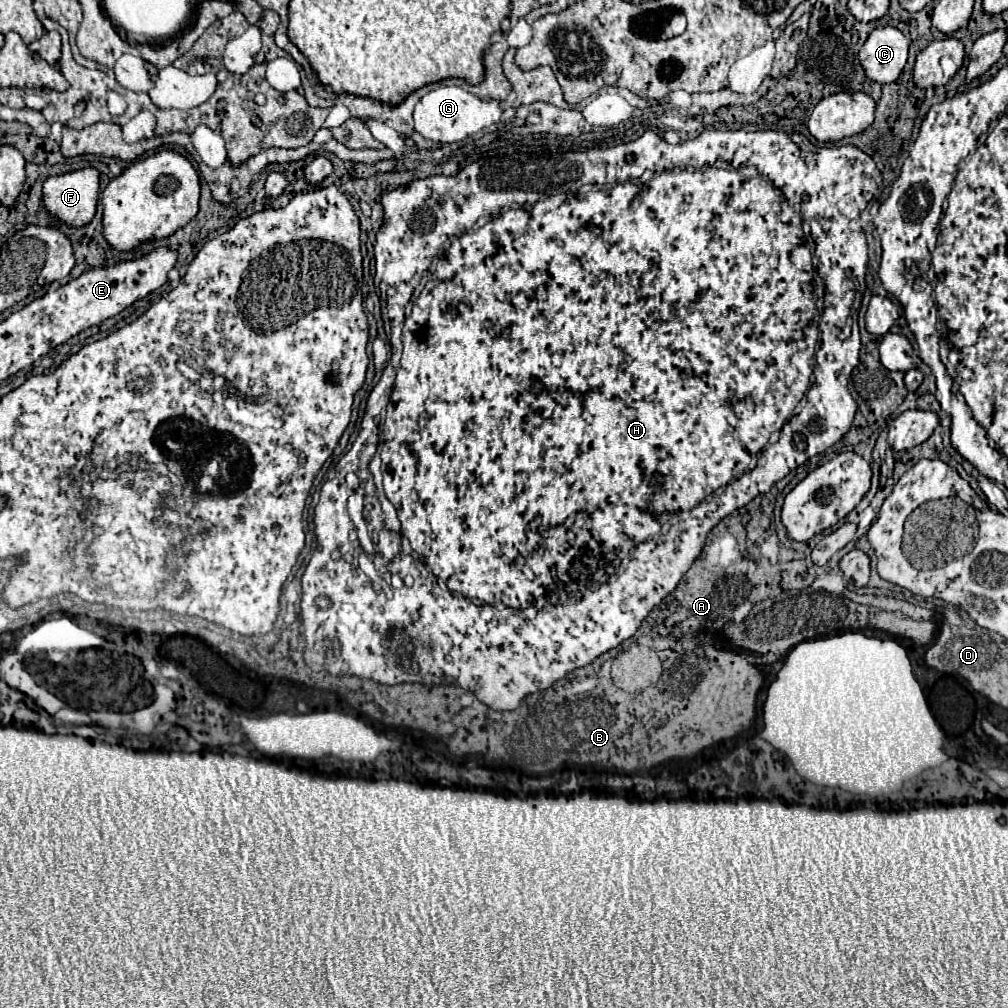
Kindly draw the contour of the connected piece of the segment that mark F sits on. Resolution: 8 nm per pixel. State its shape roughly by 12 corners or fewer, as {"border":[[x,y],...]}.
{"border":[[99,172],[51,176],[43,206],[67,226],[93,220]]}

